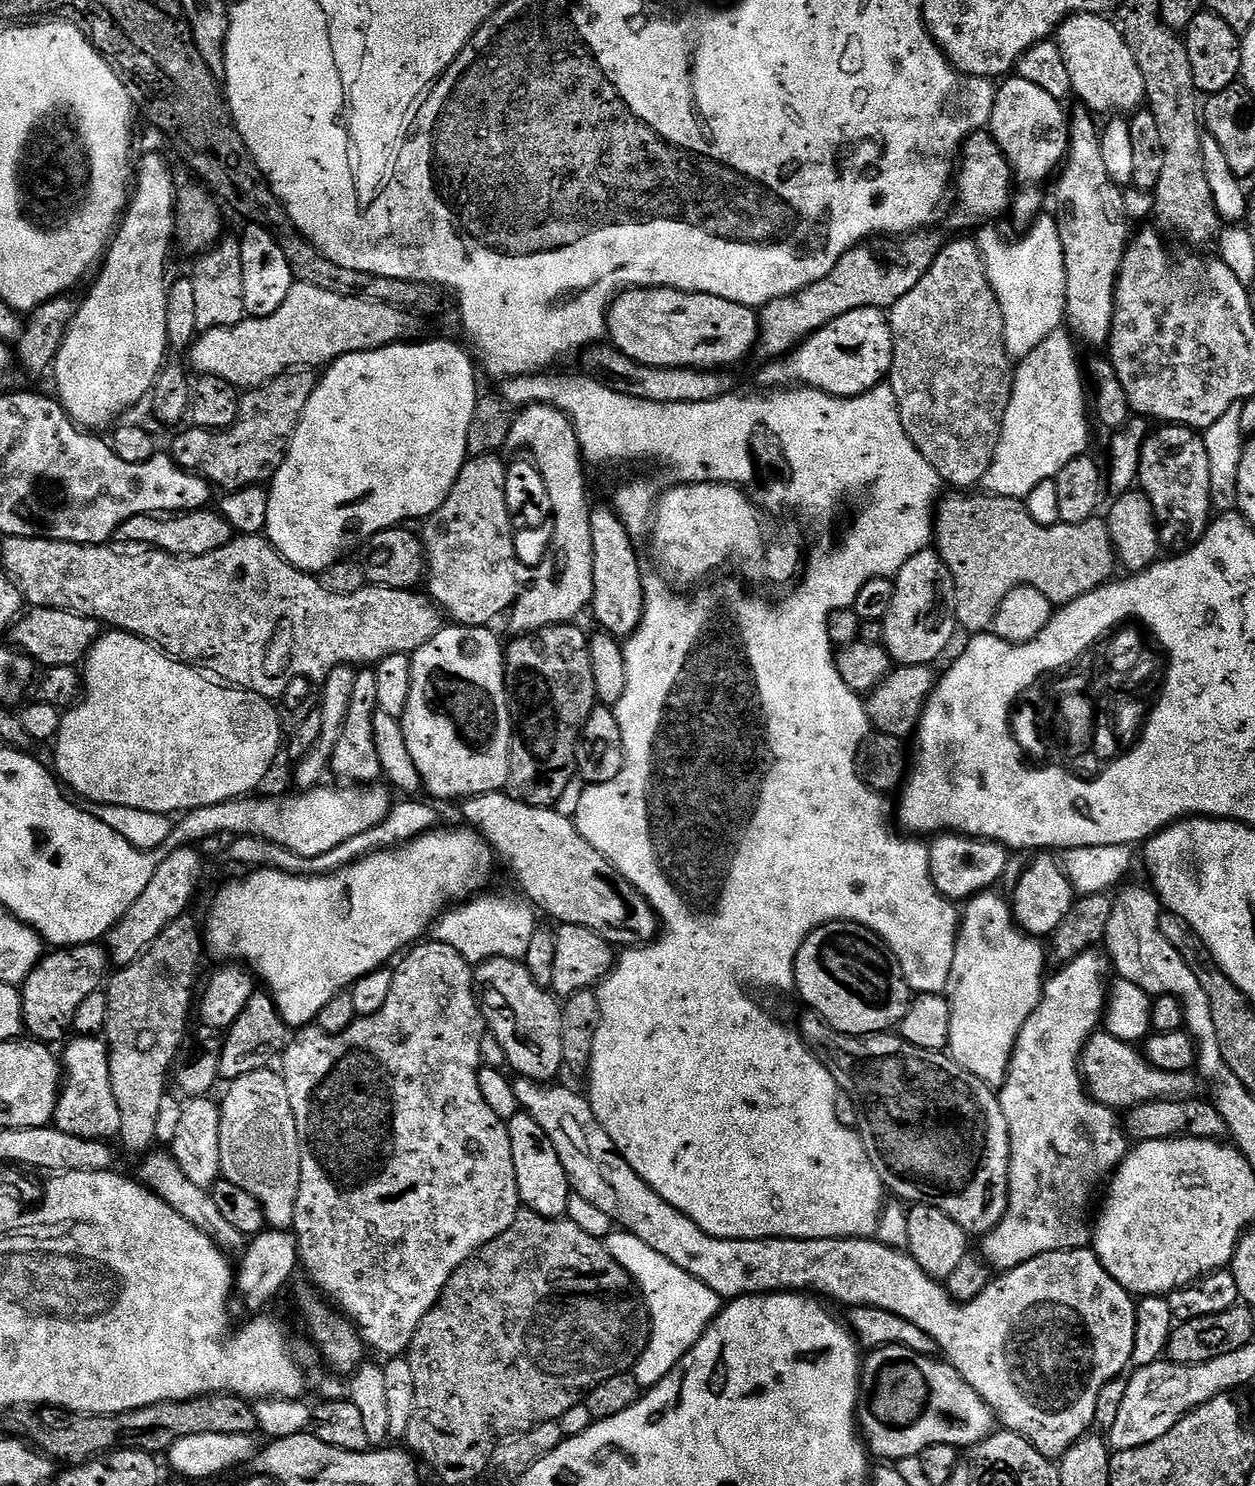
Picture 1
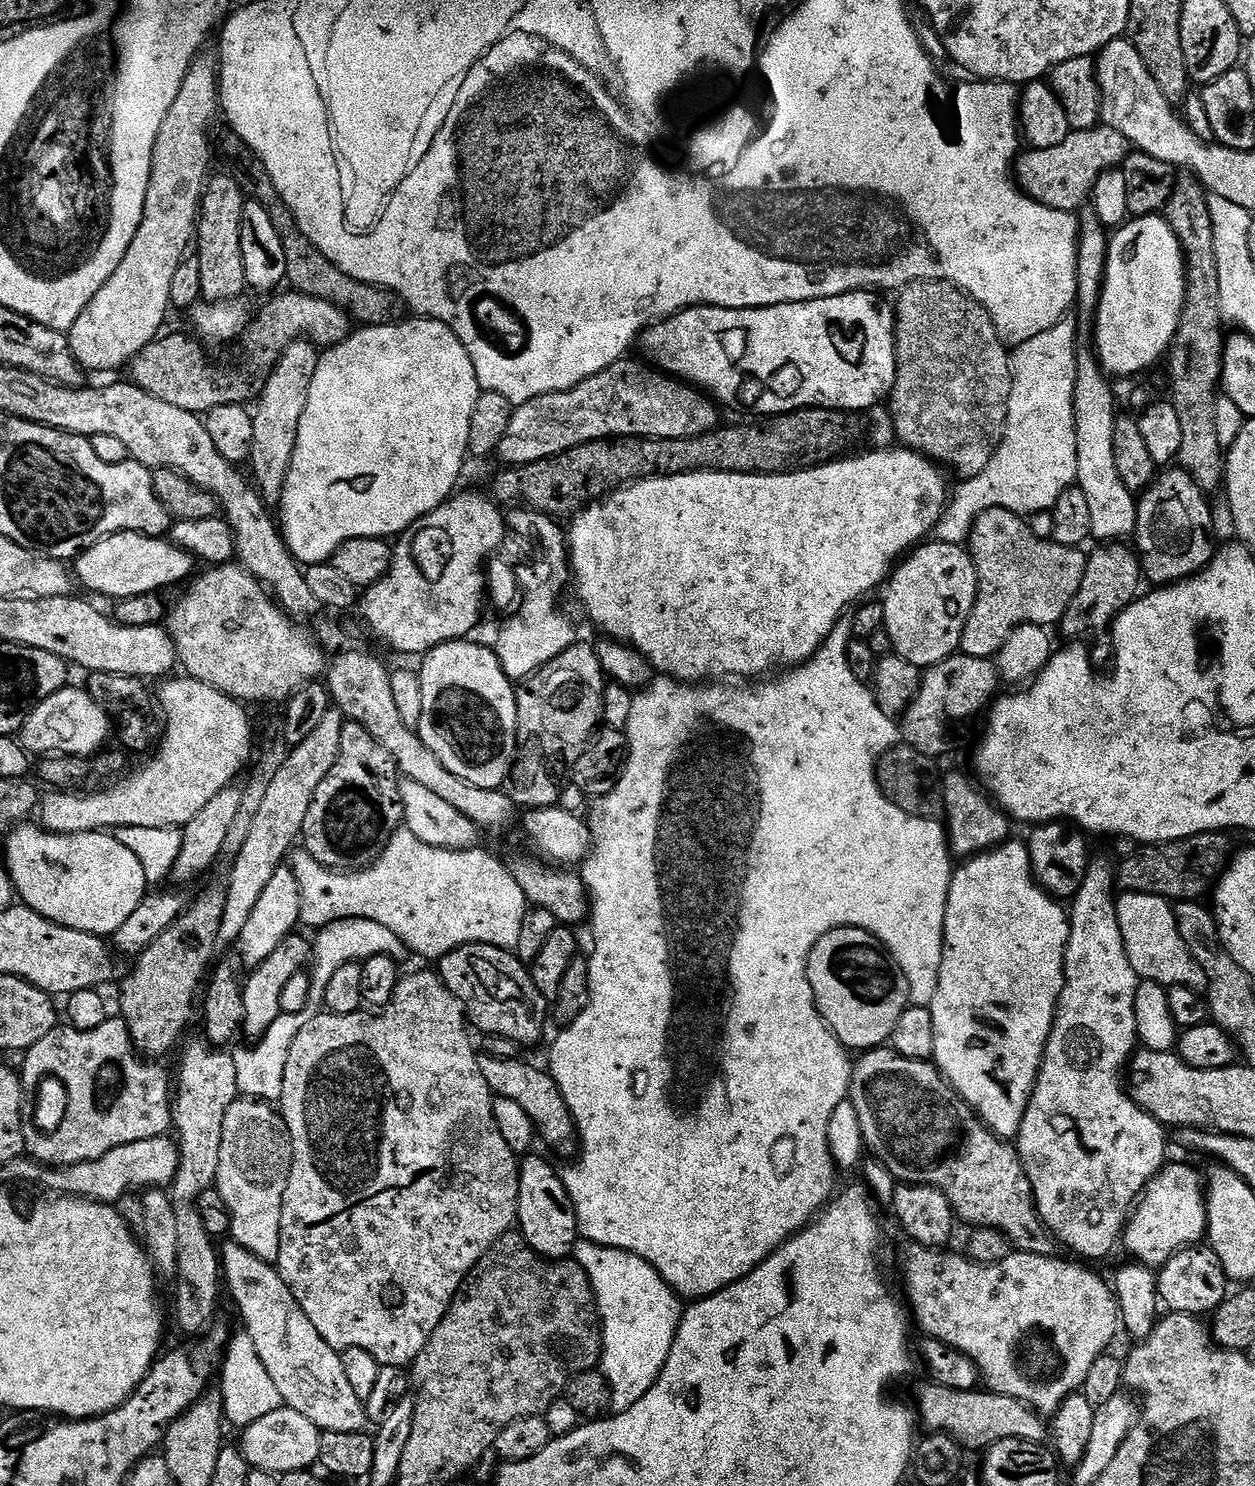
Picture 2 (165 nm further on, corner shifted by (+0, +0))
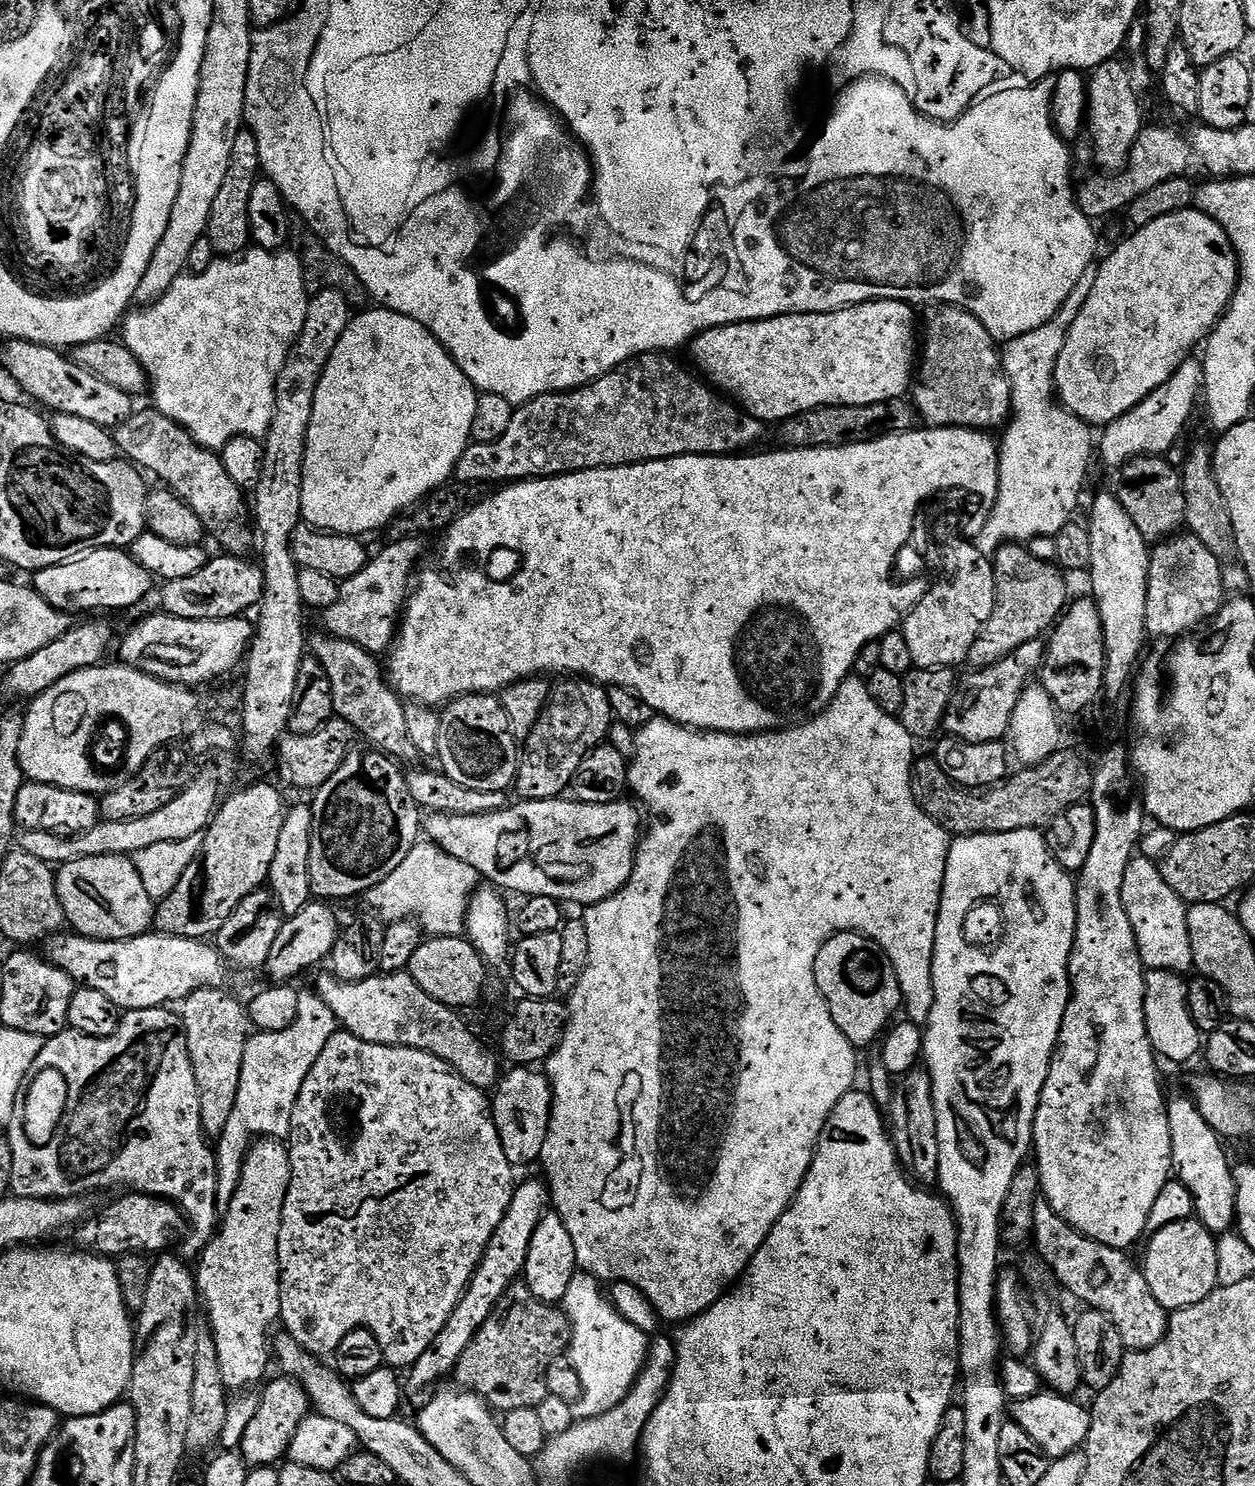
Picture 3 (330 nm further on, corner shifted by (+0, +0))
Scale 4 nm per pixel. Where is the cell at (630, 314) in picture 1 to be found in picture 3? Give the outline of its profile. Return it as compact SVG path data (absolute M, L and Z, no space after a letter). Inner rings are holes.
M871 300L865 304L853 304L850 308L840 308L837 312L788 312L765 320L751 320L741 324L723 324L698 333L690 342L692 360L701 368L703 379L715 386L725 397L731 398L743 411L749 412L757 420L783 422L791 416L809 412L826 406L870 406L874 402L898 400L909 395L914 379L914 352L912 356L912 312L913 305L902 300Z

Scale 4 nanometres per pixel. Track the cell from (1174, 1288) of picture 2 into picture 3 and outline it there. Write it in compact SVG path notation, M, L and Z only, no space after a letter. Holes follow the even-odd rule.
M1195 1218L1176 1221L1166 1225L1150 1236L1148 1253L1142 1259L1146 1286L1150 1286L1150 1294L1158 1298L1158 1302L1169 1314L1182 1310L1186 1306L1194 1306L1202 1302L1220 1284L1218 1278L1217 1237L1204 1224Z

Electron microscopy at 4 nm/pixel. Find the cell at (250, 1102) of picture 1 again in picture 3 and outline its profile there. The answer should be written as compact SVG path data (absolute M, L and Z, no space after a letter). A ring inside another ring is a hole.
M257 1139L245 1158L241 1180L238 1182L229 1209L222 1216L216 1235L198 1257L200 1269L197 1267L194 1272L196 1287L202 1297L203 1311L204 1308L208 1311L207 1327L218 1350L218 1366L222 1370L222 1382L230 1390L248 1390L251 1389L248 1388L251 1384L259 1385L265 1379L264 1371L268 1368L268 1360L270 1364L272 1327L277 1327L280 1319L278 1234L282 1226L282 1206L286 1202L291 1177L289 1145L283 1139Z

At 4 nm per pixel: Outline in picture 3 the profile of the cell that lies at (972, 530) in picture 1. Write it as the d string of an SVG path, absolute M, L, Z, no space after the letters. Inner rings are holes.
M1023 543L1004 544L992 560L996 601L990 622L970 646L967 663L973 669L993 668L1006 654L1018 646L1031 644L1041 638L1059 621L1070 603L1065 573L1055 563L1047 564L1028 553Z

